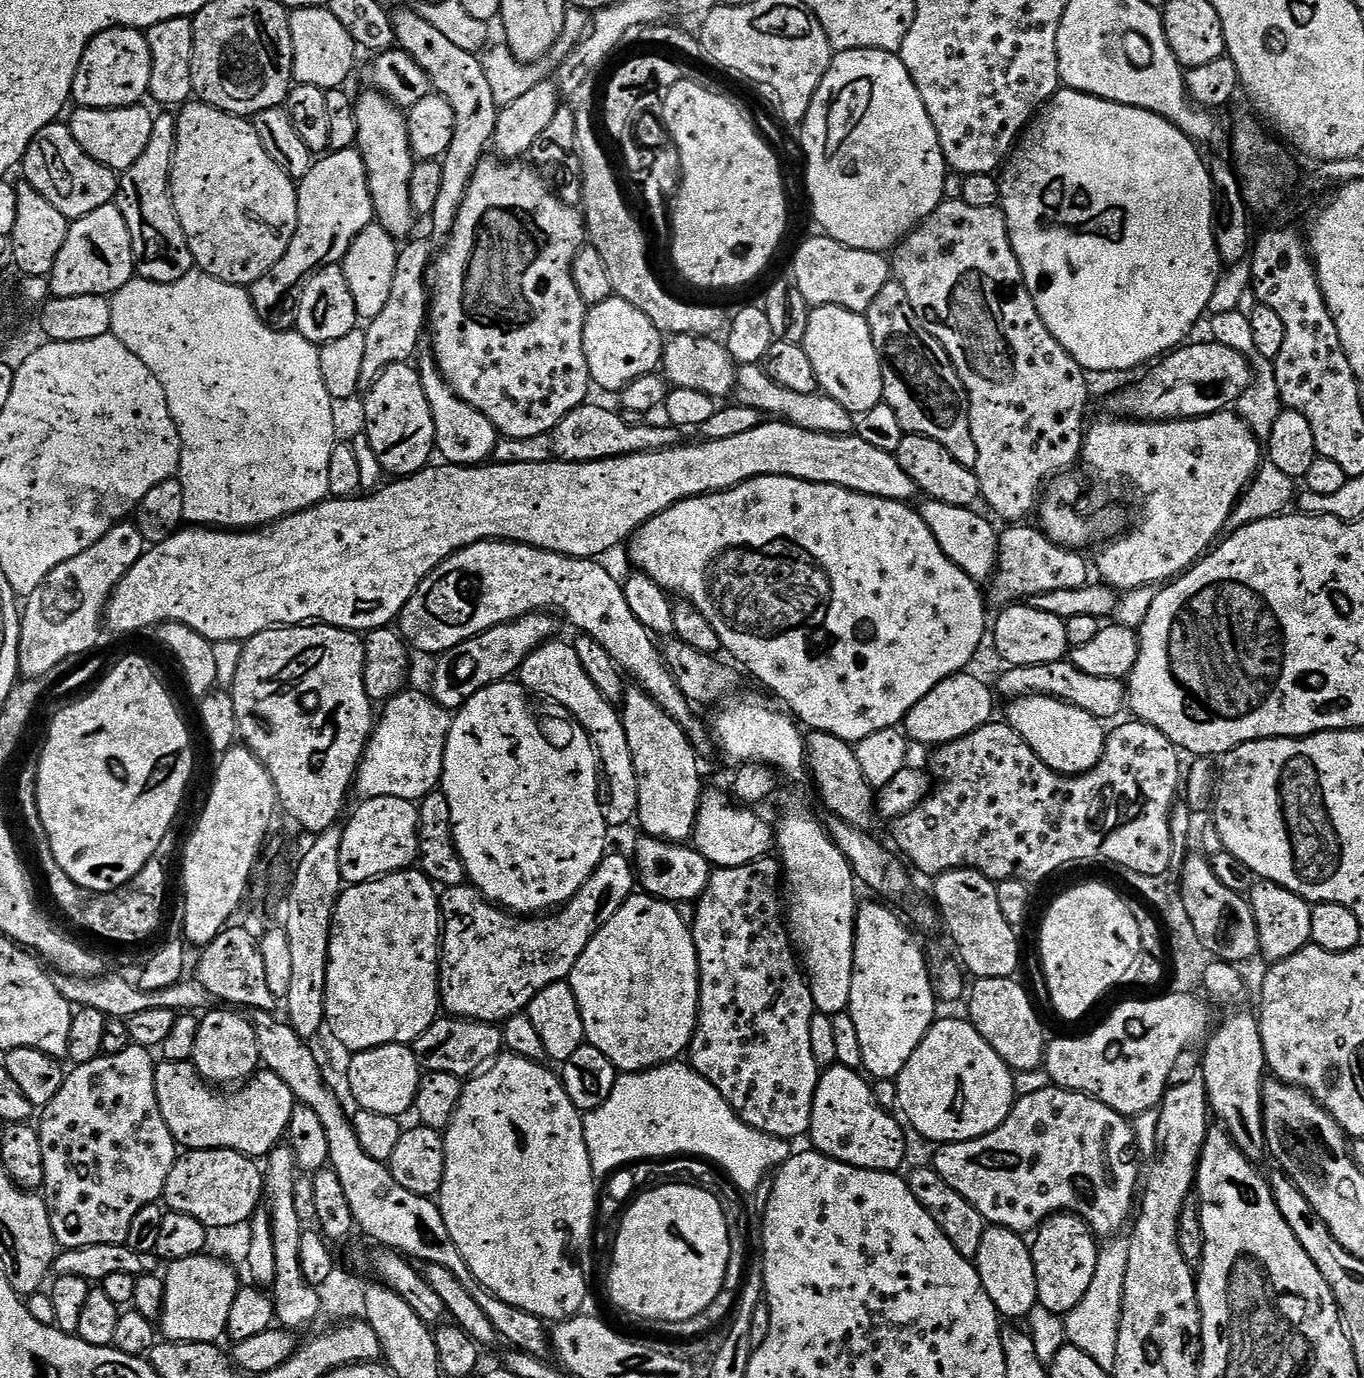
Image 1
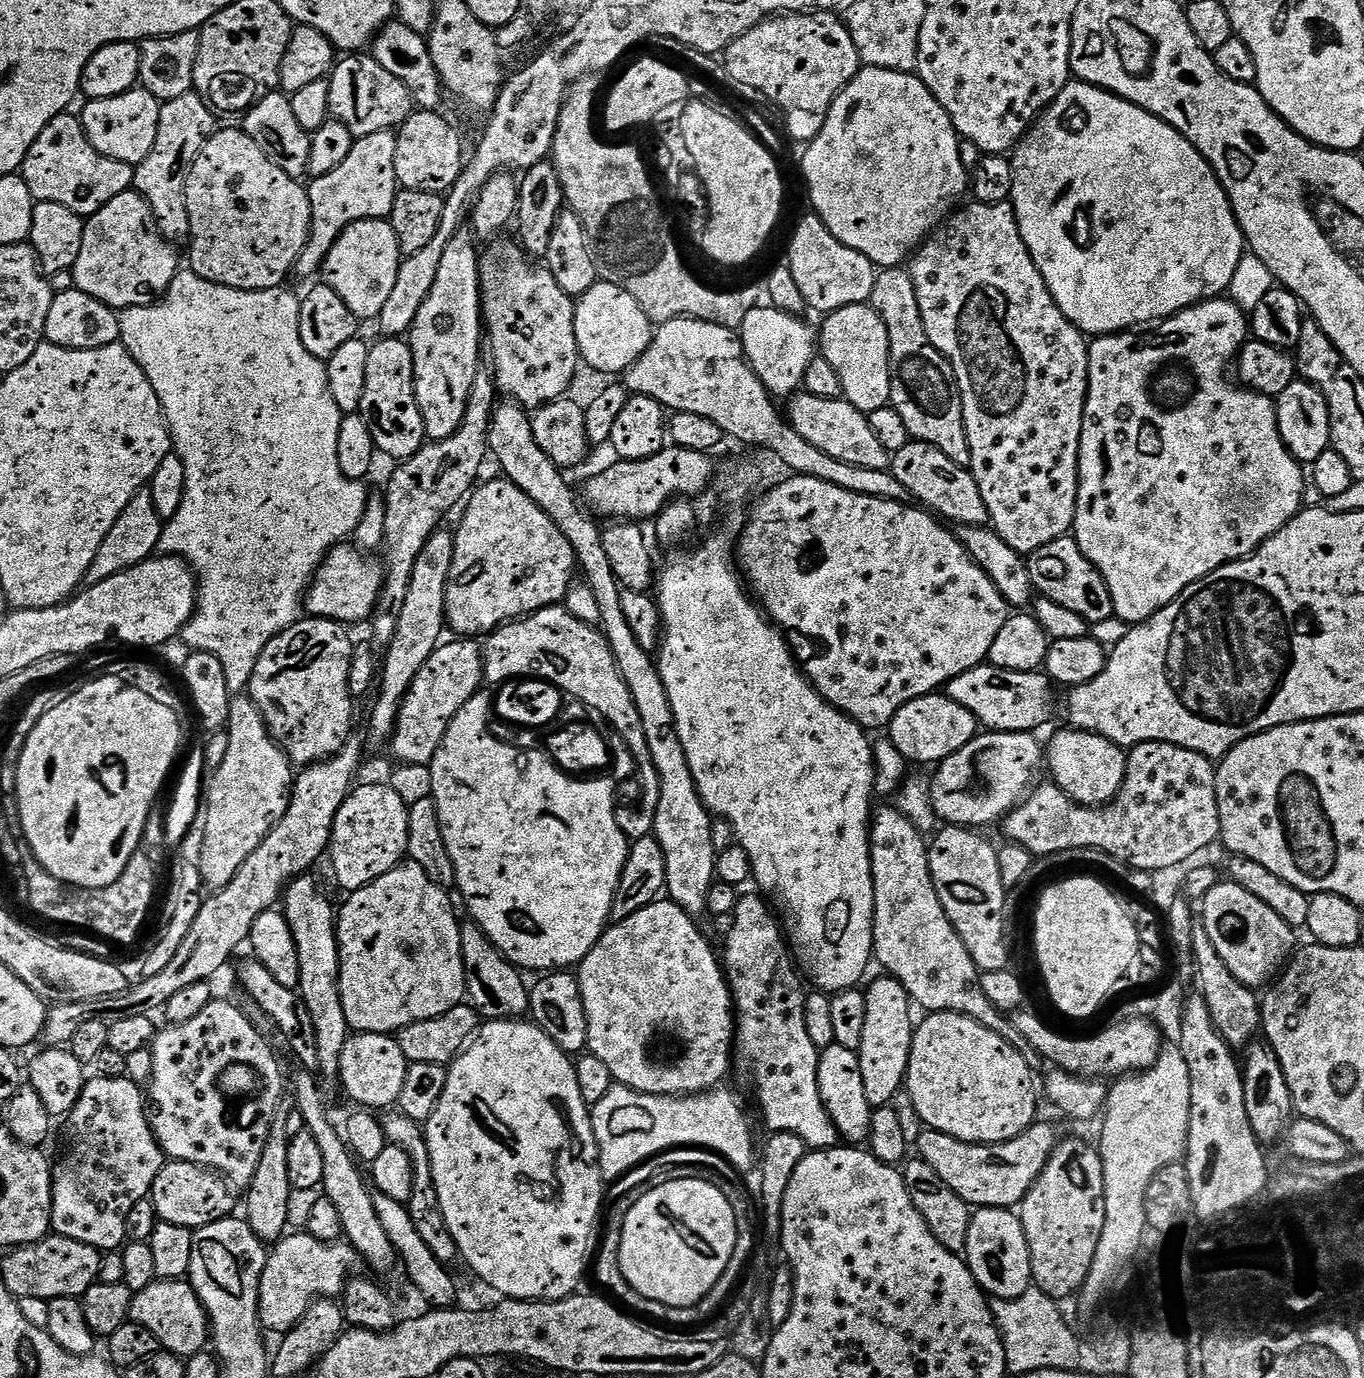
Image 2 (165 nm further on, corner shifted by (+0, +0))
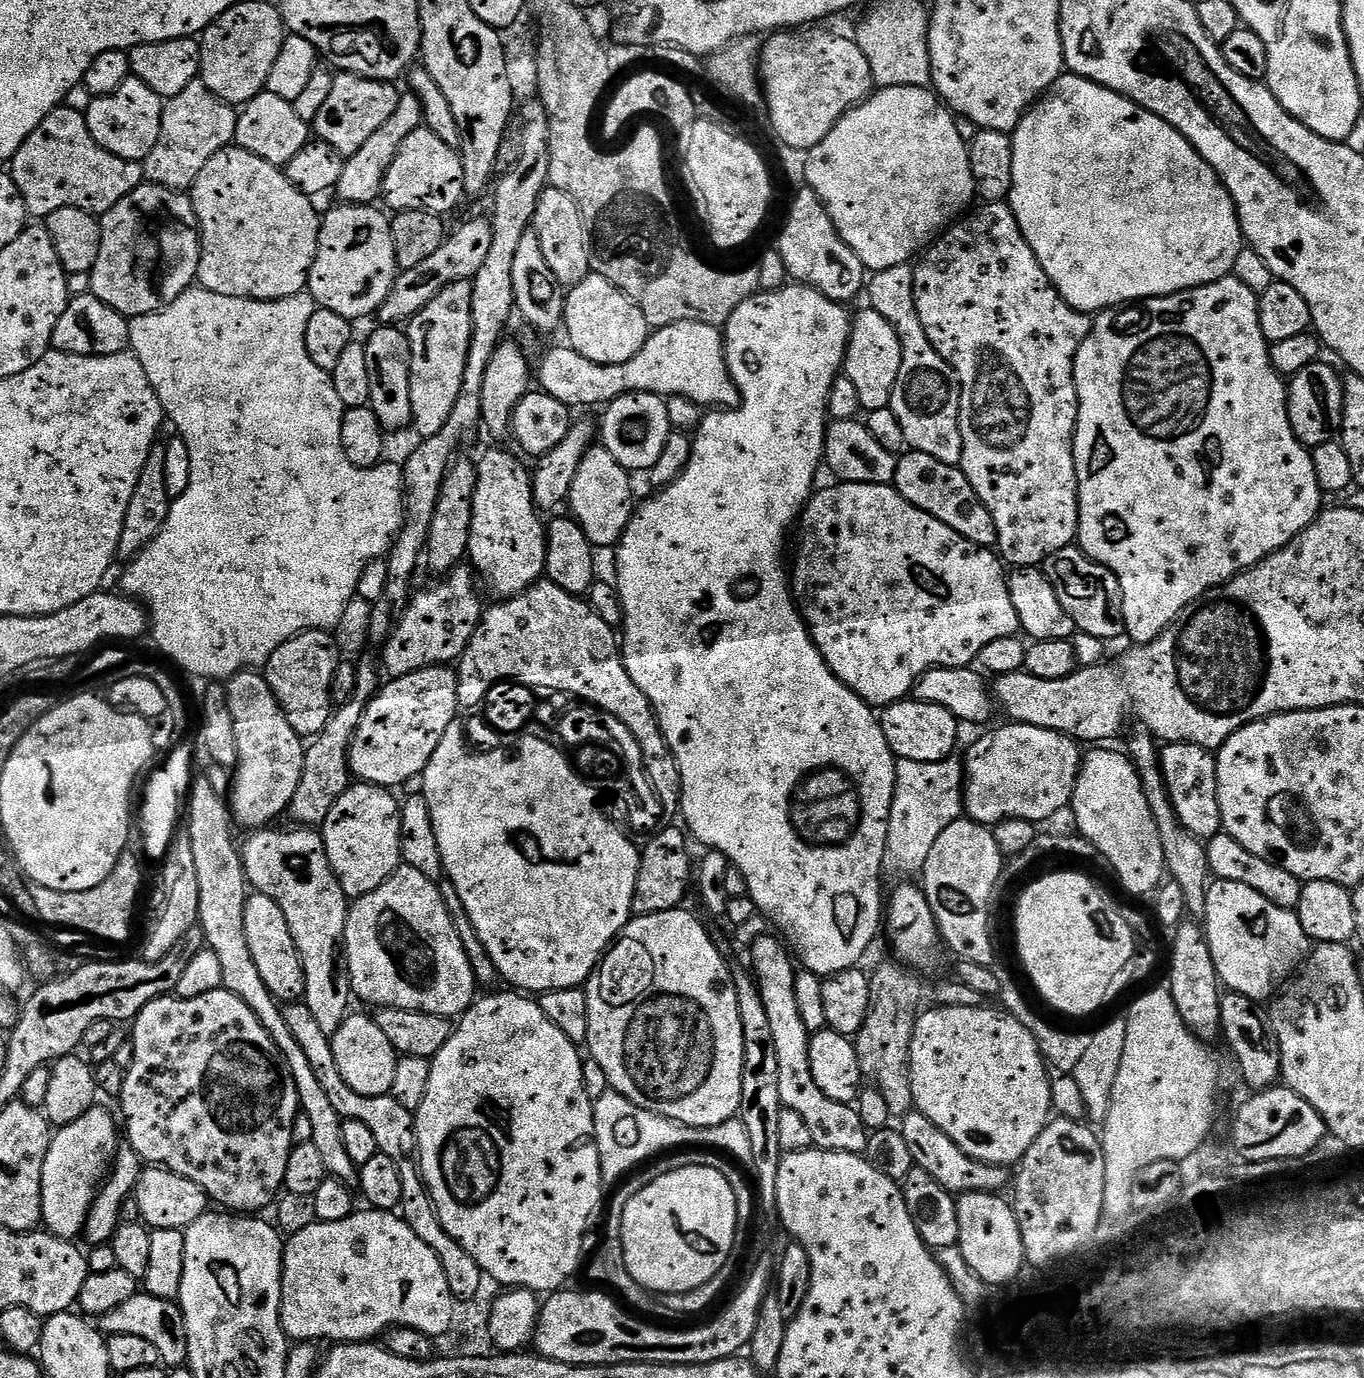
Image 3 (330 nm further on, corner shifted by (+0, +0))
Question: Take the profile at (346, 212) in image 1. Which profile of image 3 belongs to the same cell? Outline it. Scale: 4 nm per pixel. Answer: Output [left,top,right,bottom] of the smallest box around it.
[334,94,424,205]

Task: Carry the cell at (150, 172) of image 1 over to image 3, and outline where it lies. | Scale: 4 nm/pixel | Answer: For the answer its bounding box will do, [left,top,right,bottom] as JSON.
[142,78,237,192]

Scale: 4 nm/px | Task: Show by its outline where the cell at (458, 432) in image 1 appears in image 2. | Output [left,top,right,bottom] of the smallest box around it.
[406,227,482,441]

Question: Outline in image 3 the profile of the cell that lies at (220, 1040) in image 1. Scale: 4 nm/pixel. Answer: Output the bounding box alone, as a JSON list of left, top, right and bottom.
[118,988,302,1214]

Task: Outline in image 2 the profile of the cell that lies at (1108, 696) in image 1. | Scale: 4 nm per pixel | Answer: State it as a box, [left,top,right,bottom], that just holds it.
[946,662,1054,733]

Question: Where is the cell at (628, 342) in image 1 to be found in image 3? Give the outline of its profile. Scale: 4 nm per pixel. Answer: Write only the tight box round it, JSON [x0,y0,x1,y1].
[562,274,650,364]

